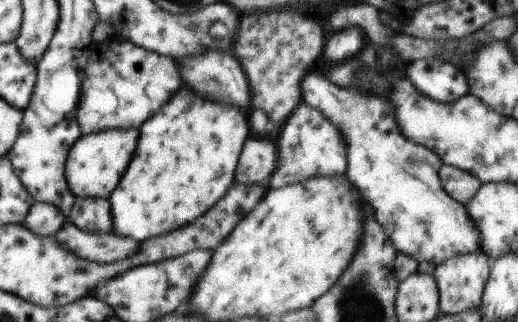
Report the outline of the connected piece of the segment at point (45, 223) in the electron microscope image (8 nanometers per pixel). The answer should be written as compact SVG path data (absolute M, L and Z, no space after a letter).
M35 202L33 207L29 208L23 225L28 230L35 231L37 235L45 237L45 235L54 236L64 223L62 213L53 204Z

